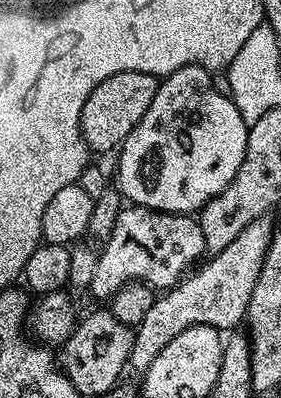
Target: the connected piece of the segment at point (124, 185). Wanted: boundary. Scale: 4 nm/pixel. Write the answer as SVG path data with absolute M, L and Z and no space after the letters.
M190 63L181 69L177 69L160 82L157 97L153 97L153 105L149 105L149 109L145 109L145 117L141 117L139 124L129 133L129 137L117 151L117 156L119 155L117 186L122 192L122 198L128 204L136 207L148 207L154 211L167 211L170 215L191 215L202 211L205 204L213 201L213 197L220 195L229 185L229 181L233 181L233 177L237 177L237 169L241 169L241 161L245 161L245 145L247 144L247 128L249 125L245 122L241 113L238 112L237 105L231 96L222 96L221 93L217 93L212 76L212 72L208 71L206 66L198 67L196 63Z

